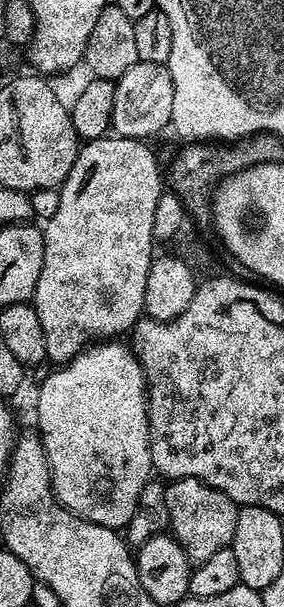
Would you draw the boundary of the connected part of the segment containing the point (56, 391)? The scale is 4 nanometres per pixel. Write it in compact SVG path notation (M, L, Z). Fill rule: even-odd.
M99 341L94 345L84 347L75 358L70 359L65 365L56 366L54 370L55 372L39 387L39 400L35 403L35 415L39 418L37 434L41 442L43 442L45 457L49 461L51 487L55 490L55 496L78 519L88 519L90 523L116 529L126 528L130 524L131 518L135 515L135 510L139 507L141 489L145 489L145 485L153 475L151 446L149 445L149 433L147 432L147 381L143 378L143 367L135 358L135 352L131 350L126 342Z

